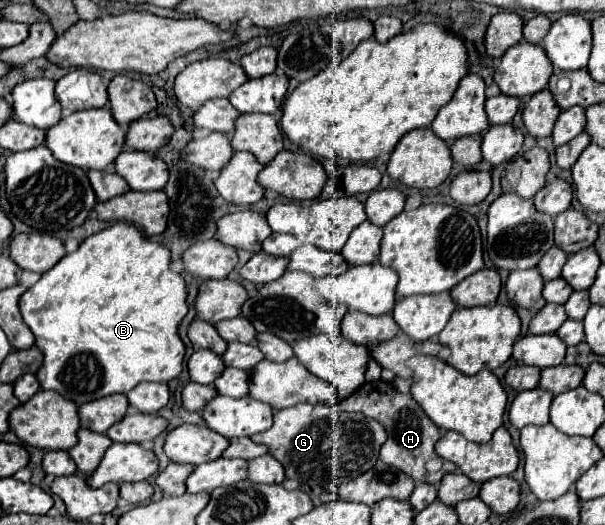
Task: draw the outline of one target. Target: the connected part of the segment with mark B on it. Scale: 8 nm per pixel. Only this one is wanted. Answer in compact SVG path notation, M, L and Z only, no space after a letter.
M115 223L87 237L77 251L65 255L55 267L27 289L19 299L23 323L35 335L35 347L43 353L37 379L43 389L53 389L75 405L83 405L113 393L129 393L143 381L167 383L181 373L185 347L177 337L177 325L187 313L187 289L179 273L169 269L169 249L145 239L137 227Z

